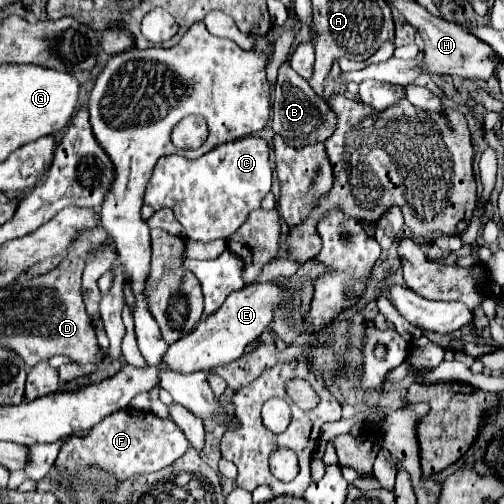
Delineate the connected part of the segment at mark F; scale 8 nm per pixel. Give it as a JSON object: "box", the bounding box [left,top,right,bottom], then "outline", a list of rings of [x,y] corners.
{"box":[56,408,188,482],"outline":[[[126,408],[116,414],[108,414],[108,418],[98,422],[86,438],[70,438],[56,458],[56,468],[60,472],[82,472],[92,466],[100,466],[102,470],[114,474],[116,482],[122,482],[134,474],[148,474],[170,466],[184,456],[188,446],[186,436],[172,420],[162,420],[152,412],[142,412],[140,422],[138,410]]]}

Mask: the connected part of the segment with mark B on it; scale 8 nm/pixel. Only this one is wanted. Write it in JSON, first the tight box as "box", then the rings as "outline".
{"box":[272,62,336,146],"outline":[[[288,62],[282,64],[278,70],[278,78],[274,84],[274,100],[272,100],[272,128],[276,134],[280,134],[290,146],[310,146],[316,142],[326,142],[328,136],[332,136],[332,130],[336,130],[336,114],[332,114],[332,108],[326,104],[322,96],[318,96],[312,86],[300,78]]]}

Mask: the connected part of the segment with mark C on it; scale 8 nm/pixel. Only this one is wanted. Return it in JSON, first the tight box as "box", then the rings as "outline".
{"box":[144,136,272,240],"outline":[[[248,136],[236,142],[226,142],[196,160],[188,160],[180,154],[162,156],[146,188],[144,202],[154,210],[164,206],[172,208],[190,240],[226,240],[242,226],[248,212],[260,208],[260,202],[270,192],[270,186],[272,166],[268,140]]]}

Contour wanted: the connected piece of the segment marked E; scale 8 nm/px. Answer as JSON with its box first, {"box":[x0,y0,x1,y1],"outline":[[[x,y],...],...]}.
{"box":[164,284,290,374],"outline":[[[274,284],[244,286],[238,292],[232,292],[214,314],[200,320],[198,328],[194,328],[190,334],[180,338],[180,342],[174,342],[168,348],[164,362],[168,364],[168,368],[178,370],[182,374],[210,370],[220,364],[230,364],[238,360],[244,354],[244,348],[268,328],[276,308],[282,308],[288,302],[290,302],[288,290],[278,288]]]}

